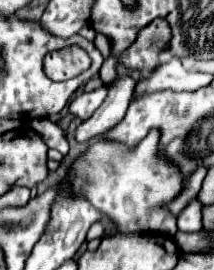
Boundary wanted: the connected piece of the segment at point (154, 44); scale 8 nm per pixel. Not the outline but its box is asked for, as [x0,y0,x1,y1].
[122,18,170,74]

